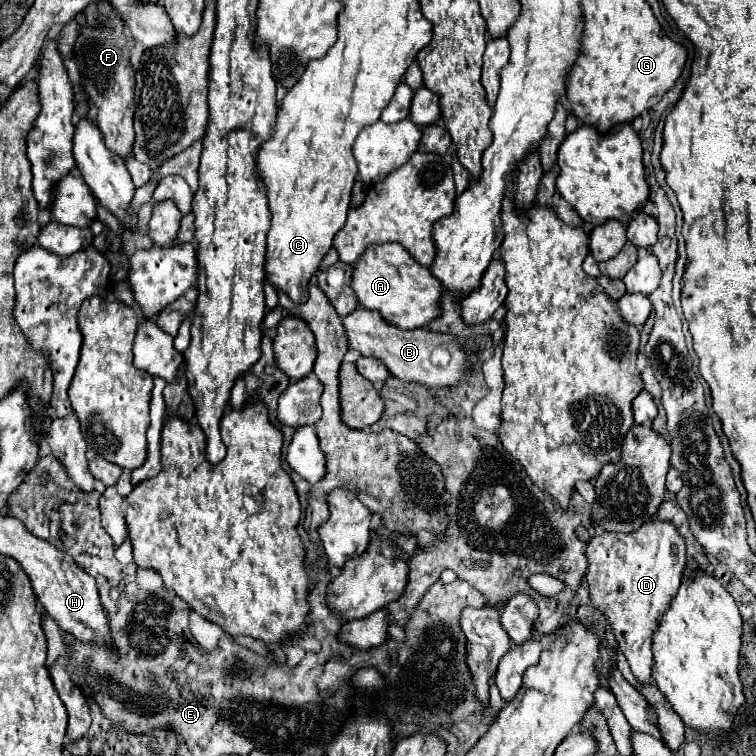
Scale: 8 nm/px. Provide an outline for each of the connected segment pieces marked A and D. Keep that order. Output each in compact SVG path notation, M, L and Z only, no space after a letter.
M379 244L369 246L367 252L353 266L353 290L359 298L359 304L381 312L381 316L407 330L423 328L441 316L441 296L443 284L435 280L429 268L417 264L401 244Z
M667 520L645 522L639 530L629 534L595 534L587 544L587 562L585 580L589 584L593 606L609 618L619 650L629 660L631 672L641 682L651 682L651 634L681 584L681 574L687 564L683 536L677 526Z

